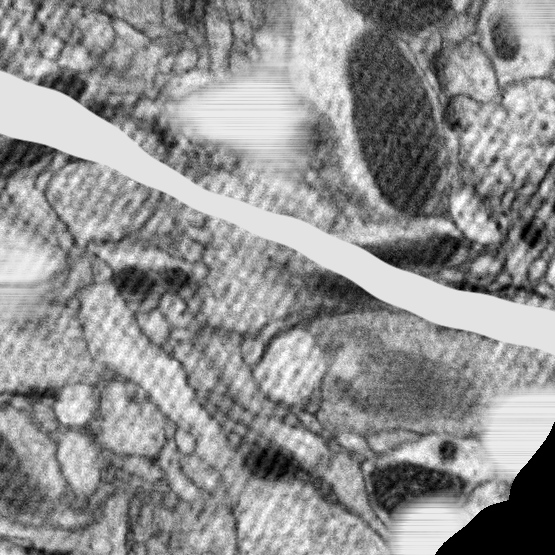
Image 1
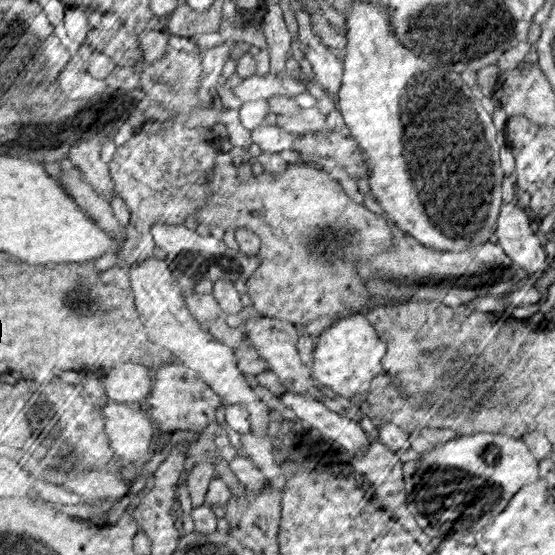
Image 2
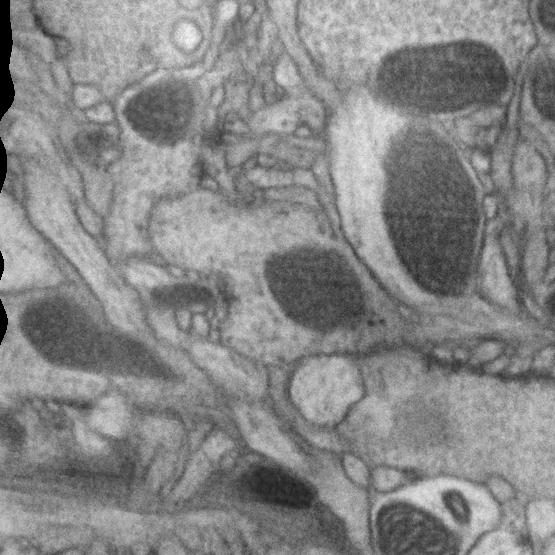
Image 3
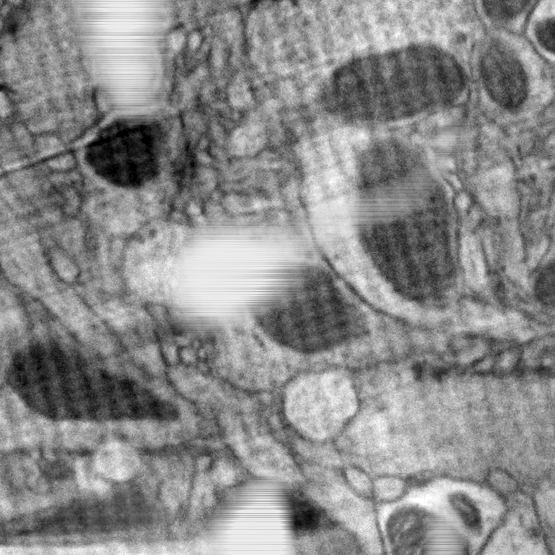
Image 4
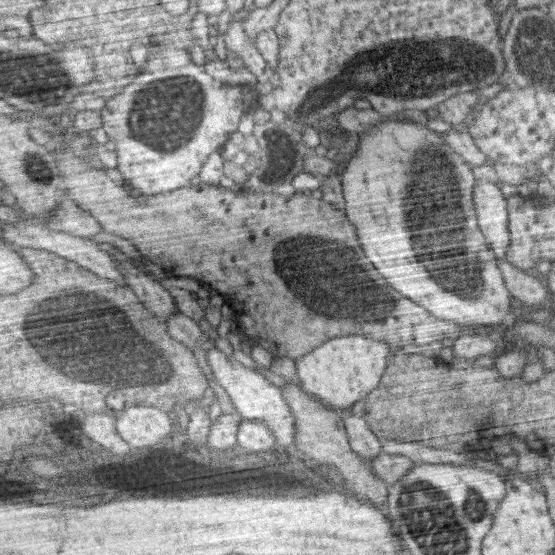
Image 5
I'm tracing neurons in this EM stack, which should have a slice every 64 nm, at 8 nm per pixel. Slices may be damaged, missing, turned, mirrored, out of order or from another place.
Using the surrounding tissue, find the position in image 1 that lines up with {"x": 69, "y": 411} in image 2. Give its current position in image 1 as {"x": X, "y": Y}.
{"x": 21, "y": 439}

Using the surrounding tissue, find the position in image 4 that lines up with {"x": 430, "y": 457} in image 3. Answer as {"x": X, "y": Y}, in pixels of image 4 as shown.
{"x": 432, "y": 461}

